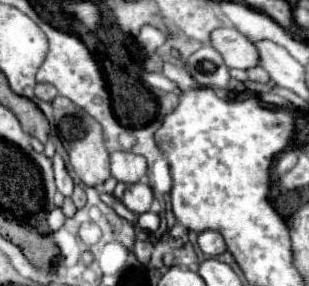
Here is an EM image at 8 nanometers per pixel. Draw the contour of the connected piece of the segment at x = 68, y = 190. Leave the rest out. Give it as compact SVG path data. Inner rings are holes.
M59 155L53 157L53 169L55 169L55 183L57 183L57 191L63 193L63 197L71 197L73 195L73 179L67 175L63 159Z

